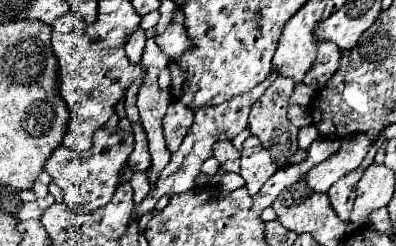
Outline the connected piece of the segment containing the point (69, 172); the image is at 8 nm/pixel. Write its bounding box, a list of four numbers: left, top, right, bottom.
[43,129,133,213]

